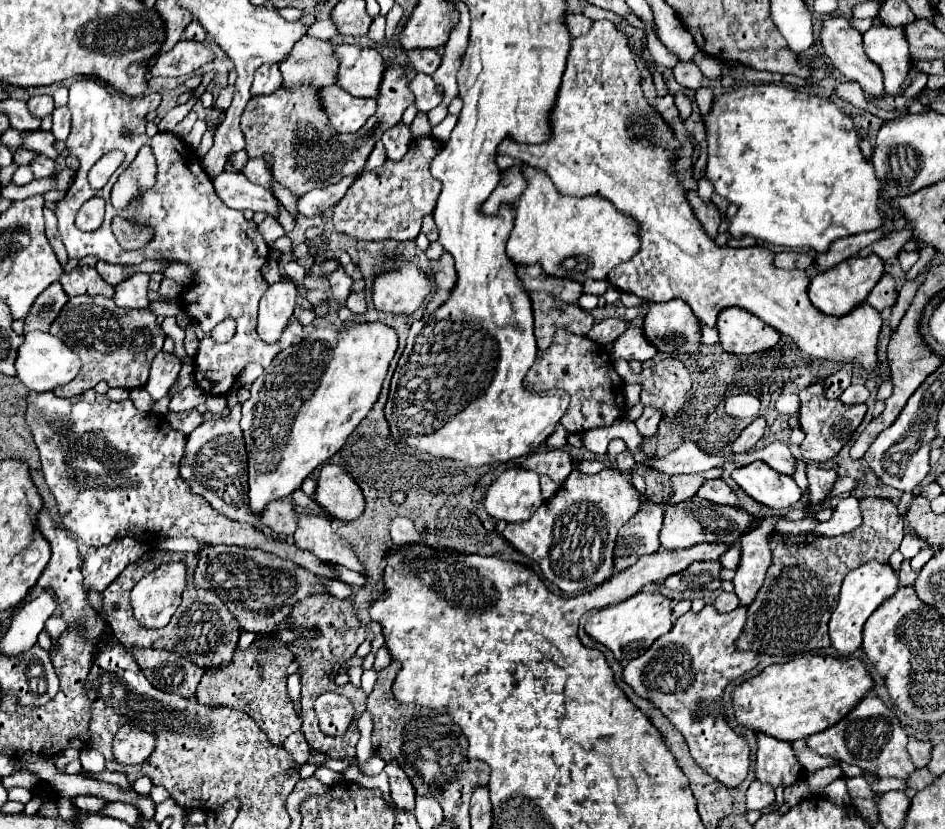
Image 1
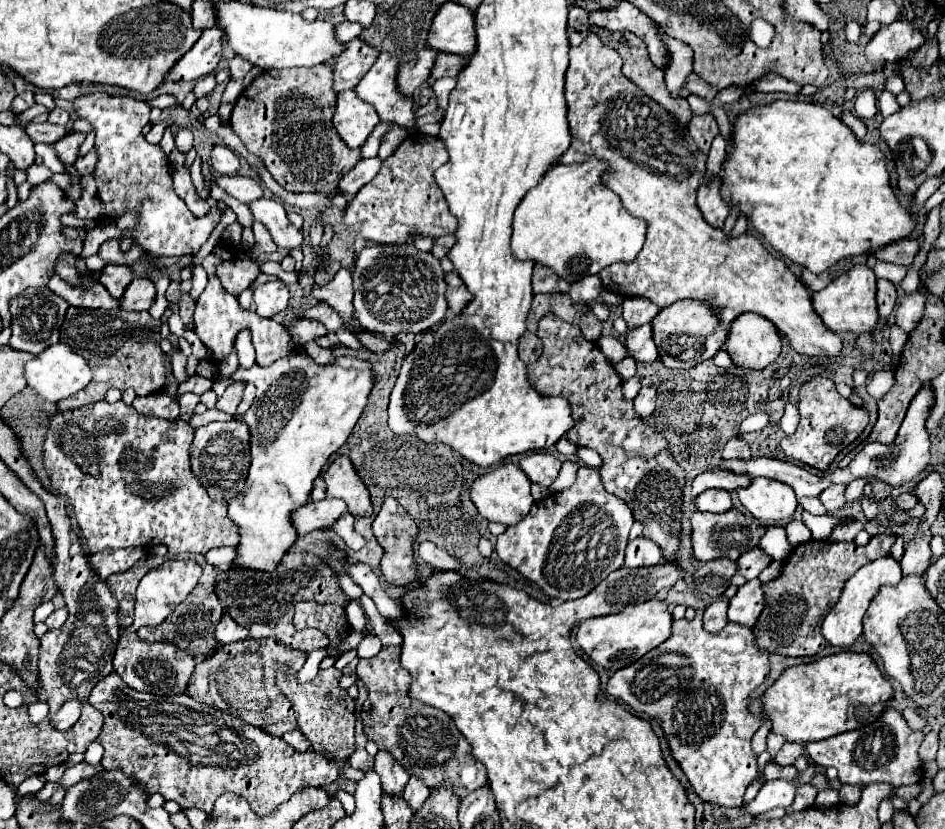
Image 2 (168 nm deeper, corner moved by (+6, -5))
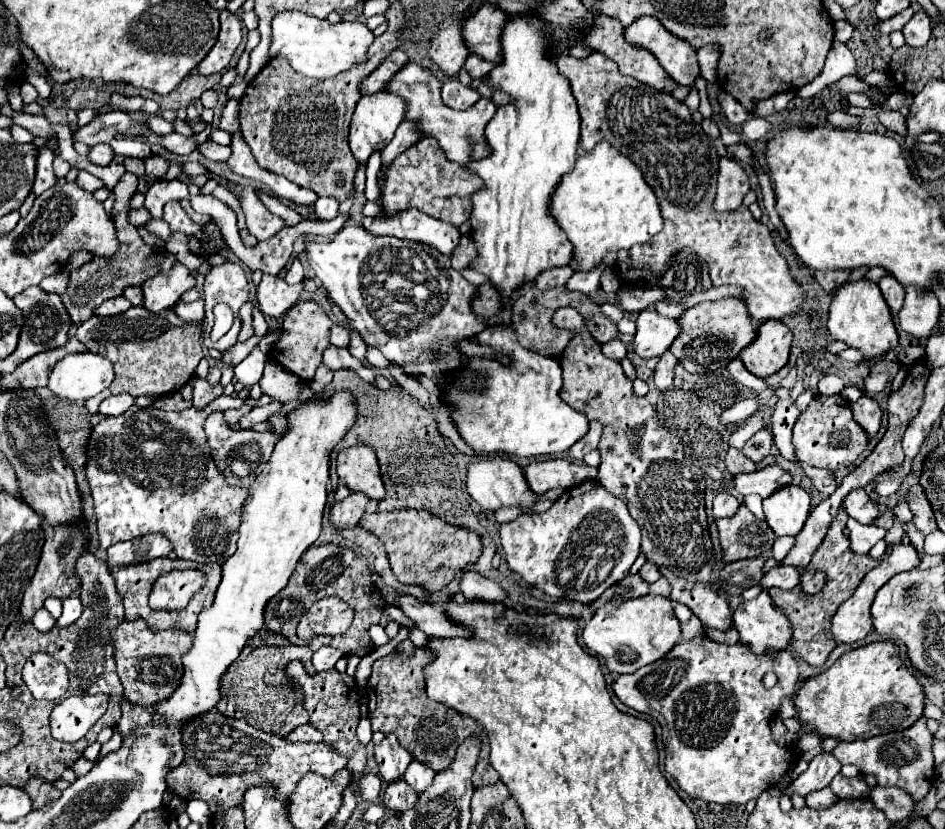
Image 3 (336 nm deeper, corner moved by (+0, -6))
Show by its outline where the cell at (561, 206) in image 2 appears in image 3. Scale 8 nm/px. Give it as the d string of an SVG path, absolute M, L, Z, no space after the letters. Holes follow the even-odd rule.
M599 142L591 152L577 158L575 170L563 176L563 184L551 198L551 214L575 246L579 270L593 270L607 252L643 244L663 228L655 192L639 168L609 142Z

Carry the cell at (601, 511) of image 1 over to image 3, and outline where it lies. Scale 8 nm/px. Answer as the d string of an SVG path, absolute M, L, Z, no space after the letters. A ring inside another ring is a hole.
M587 480L571 490L565 490L563 496L559 496L543 514L517 516L515 520L501 524L501 544L511 570L553 598L567 598L585 604L595 602L609 586L617 584L629 574L629 568L639 556L639 542L641 530L627 512L623 500L611 496L595 480Z

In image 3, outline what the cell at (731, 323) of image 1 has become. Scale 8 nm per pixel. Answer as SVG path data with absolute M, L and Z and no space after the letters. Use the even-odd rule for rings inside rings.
M767 320L759 326L755 344L741 352L741 360L751 374L771 376L787 364L791 340L791 330L781 320Z

